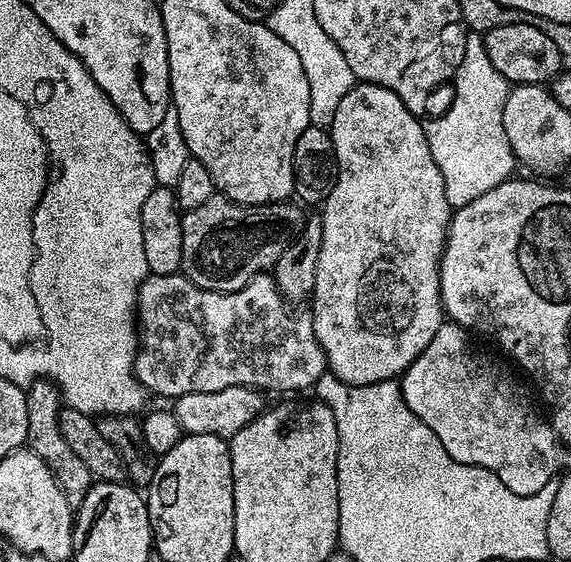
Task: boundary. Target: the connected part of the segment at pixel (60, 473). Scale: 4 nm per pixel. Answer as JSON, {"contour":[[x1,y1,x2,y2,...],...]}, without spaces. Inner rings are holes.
{"contour":[[39,380,31,384,26,390,28,400,28,436,26,441,28,448,34,454,40,456,48,464,54,473,54,478,61,486,71,509,79,509,87,492,94,483,94,477,90,469,85,467,84,460,77,456,64,441,64,435,60,432,58,417,60,416,64,403,62,391,53,382]]}

